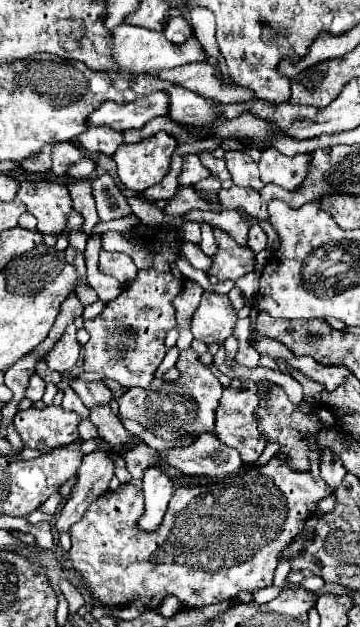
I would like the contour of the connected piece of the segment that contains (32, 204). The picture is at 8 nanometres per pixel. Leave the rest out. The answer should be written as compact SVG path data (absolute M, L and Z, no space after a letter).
M19 179L17 195L27 205L27 211L37 219L37 229L41 235L63 235L73 211L65 185L53 181Z

